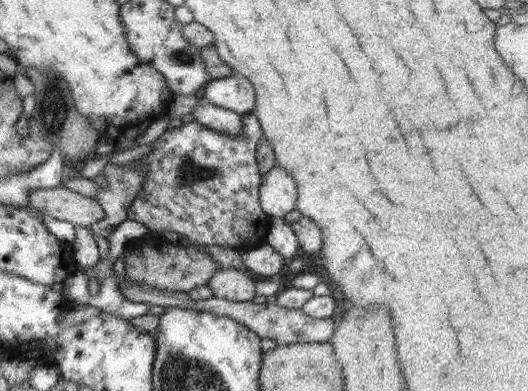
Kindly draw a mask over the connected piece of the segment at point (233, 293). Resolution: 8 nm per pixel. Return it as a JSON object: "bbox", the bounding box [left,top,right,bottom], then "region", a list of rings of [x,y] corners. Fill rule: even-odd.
{"bbox":[208,268,256,302],"region":[[[220,268],[208,282],[214,296],[233,302],[247,302],[255,298],[256,277],[243,268]]]}

